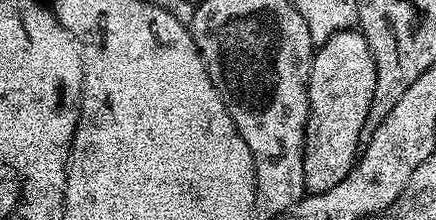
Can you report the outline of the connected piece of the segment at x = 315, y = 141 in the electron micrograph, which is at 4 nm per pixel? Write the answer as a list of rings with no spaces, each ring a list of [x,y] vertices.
[[[361,30],[336,33],[315,50],[310,60],[310,80],[306,83],[310,116],[306,119],[304,185],[309,194],[319,195],[332,189],[332,185],[348,177],[358,162],[364,117],[368,117],[368,105],[372,105],[375,89],[374,58]]]

